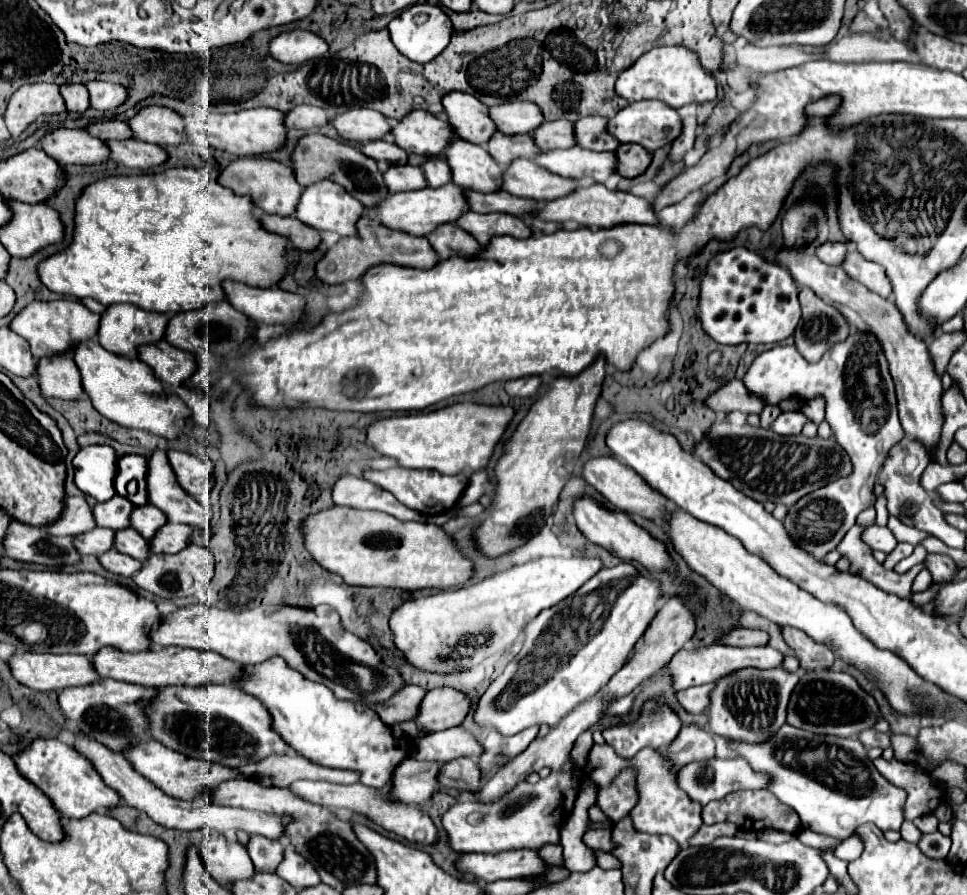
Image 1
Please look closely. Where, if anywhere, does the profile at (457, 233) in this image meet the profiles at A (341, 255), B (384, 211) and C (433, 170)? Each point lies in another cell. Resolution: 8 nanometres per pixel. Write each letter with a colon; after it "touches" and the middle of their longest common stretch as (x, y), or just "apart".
A: touches (432, 248)
B: touches (439, 225)
C: apart

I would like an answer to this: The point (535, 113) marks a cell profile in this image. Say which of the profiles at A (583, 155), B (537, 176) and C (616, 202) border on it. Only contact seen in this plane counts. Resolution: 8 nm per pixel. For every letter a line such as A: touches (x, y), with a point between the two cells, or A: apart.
A: apart
B: apart
C: apart

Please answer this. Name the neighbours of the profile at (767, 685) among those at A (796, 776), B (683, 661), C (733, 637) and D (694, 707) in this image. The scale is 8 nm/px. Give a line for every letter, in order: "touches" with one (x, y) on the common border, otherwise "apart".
A: touches (756, 743)
B: touches (746, 667)
C: apart
D: touches (708, 698)

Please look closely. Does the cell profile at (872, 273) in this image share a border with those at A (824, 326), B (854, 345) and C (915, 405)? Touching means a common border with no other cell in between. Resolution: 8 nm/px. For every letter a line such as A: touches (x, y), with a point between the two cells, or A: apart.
A: apart
B: apart
C: touches (862, 283)

